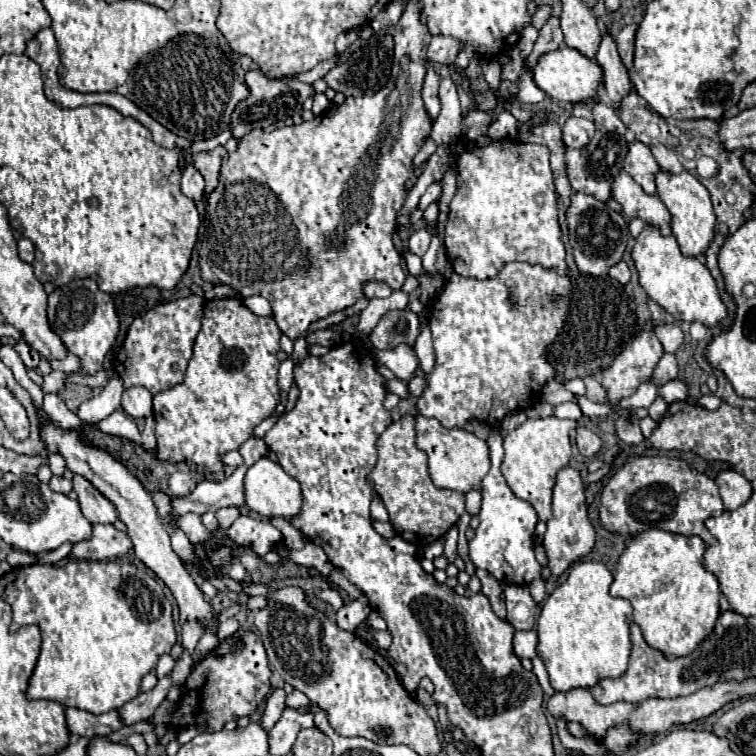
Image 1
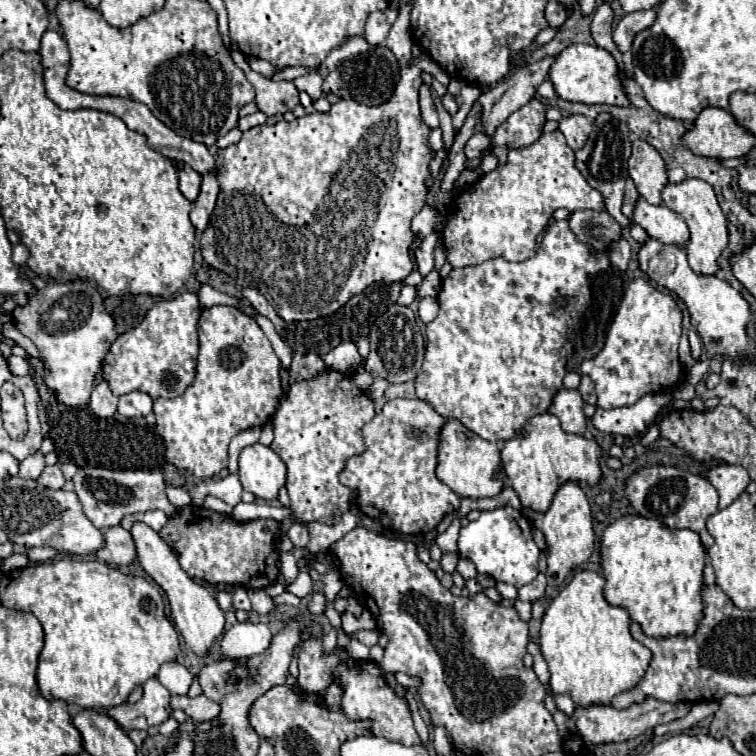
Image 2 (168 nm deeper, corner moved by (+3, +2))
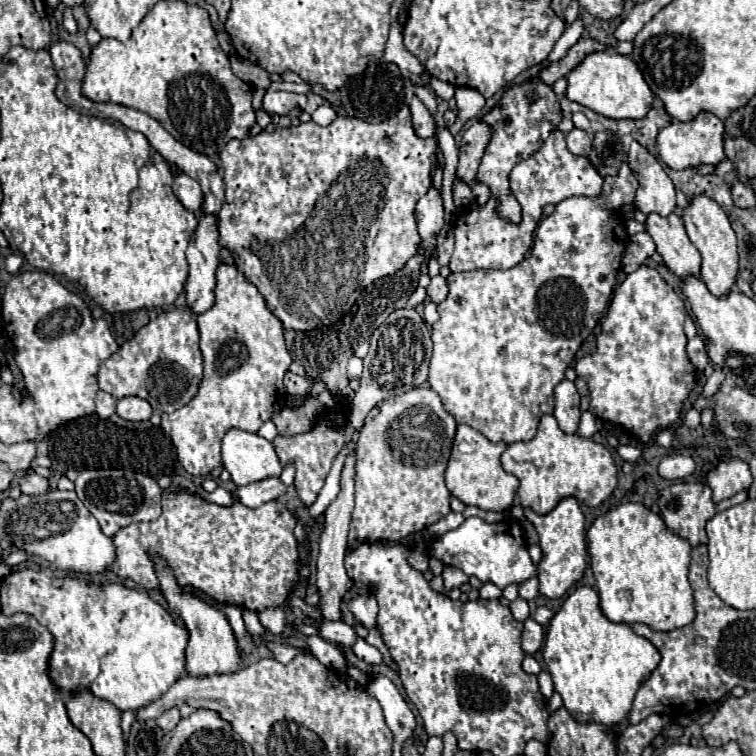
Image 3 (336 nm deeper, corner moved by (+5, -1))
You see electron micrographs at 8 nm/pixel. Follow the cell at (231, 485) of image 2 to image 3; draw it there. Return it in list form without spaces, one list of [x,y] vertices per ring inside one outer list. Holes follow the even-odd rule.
[[[279,478],[273,480],[259,480],[257,484],[247,484],[247,486],[237,486],[231,494],[235,500],[245,504],[247,508],[257,508],[265,502],[277,500],[281,494],[285,494],[287,486]]]

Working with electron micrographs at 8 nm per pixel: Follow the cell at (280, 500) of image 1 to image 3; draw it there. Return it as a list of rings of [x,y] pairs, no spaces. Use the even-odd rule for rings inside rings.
[[[237,428],[225,434],[221,456],[223,466],[231,474],[231,480],[239,486],[265,478],[277,478],[283,472],[271,442],[259,434],[243,432]]]

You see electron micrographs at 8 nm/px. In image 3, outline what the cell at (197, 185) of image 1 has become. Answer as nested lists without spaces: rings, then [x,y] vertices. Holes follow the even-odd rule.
[[[179,174],[179,176],[175,178],[173,190],[175,190],[177,198],[181,200],[181,204],[183,204],[187,210],[191,210],[191,212],[195,212],[195,214],[201,212],[203,192],[201,192],[201,186],[199,186],[193,178],[189,178],[187,174]]]

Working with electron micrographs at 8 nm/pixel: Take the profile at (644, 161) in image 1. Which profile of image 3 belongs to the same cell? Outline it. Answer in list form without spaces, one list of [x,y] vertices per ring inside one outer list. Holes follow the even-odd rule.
[[[633,140],[627,162],[629,162],[629,168],[633,170],[633,176],[639,182],[639,188],[635,194],[637,208],[645,214],[657,212],[661,216],[669,216],[671,212],[675,212],[677,208],[675,186],[665,174],[659,160],[647,148],[643,148]]]

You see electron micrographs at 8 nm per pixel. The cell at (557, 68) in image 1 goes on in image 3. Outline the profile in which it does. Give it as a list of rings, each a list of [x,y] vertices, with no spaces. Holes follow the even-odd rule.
[[[613,50],[587,54],[569,74],[567,74],[567,98],[583,104],[597,114],[609,118],[641,118],[651,108],[655,100],[651,88],[645,84],[641,70],[629,56],[621,56]]]

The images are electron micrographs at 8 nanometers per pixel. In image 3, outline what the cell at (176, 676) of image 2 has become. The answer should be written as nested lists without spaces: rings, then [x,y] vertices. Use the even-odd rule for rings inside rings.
[[[171,708],[171,710],[167,710],[167,712],[165,712],[163,716],[159,716],[155,722],[157,722],[159,728],[163,728],[165,732],[173,730],[173,728],[179,724],[179,708]]]

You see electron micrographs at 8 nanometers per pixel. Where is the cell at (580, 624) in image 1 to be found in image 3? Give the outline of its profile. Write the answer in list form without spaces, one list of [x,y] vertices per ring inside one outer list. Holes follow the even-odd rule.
[[[577,586],[551,618],[543,658],[569,714],[577,722],[593,720],[605,726],[617,726],[627,718],[639,686],[661,660],[657,648],[637,636],[631,626],[605,618],[599,608],[599,594],[589,586]]]

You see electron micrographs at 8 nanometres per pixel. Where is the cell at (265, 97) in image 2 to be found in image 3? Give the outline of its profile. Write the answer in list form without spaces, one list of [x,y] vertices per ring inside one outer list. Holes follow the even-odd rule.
[[[267,90],[263,96],[263,110],[273,116],[273,114],[289,114],[295,108],[305,108],[307,104],[307,96],[303,94],[293,94],[293,92],[285,92],[285,90],[277,90],[271,92]]]

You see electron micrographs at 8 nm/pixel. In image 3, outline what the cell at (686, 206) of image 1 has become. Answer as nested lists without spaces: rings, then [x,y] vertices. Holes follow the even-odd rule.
[[[699,194],[685,208],[679,208],[679,216],[685,224],[689,240],[697,246],[703,258],[701,280],[705,282],[711,294],[725,296],[735,284],[735,276],[737,276],[737,238],[727,214],[721,210],[721,206],[713,198]]]

